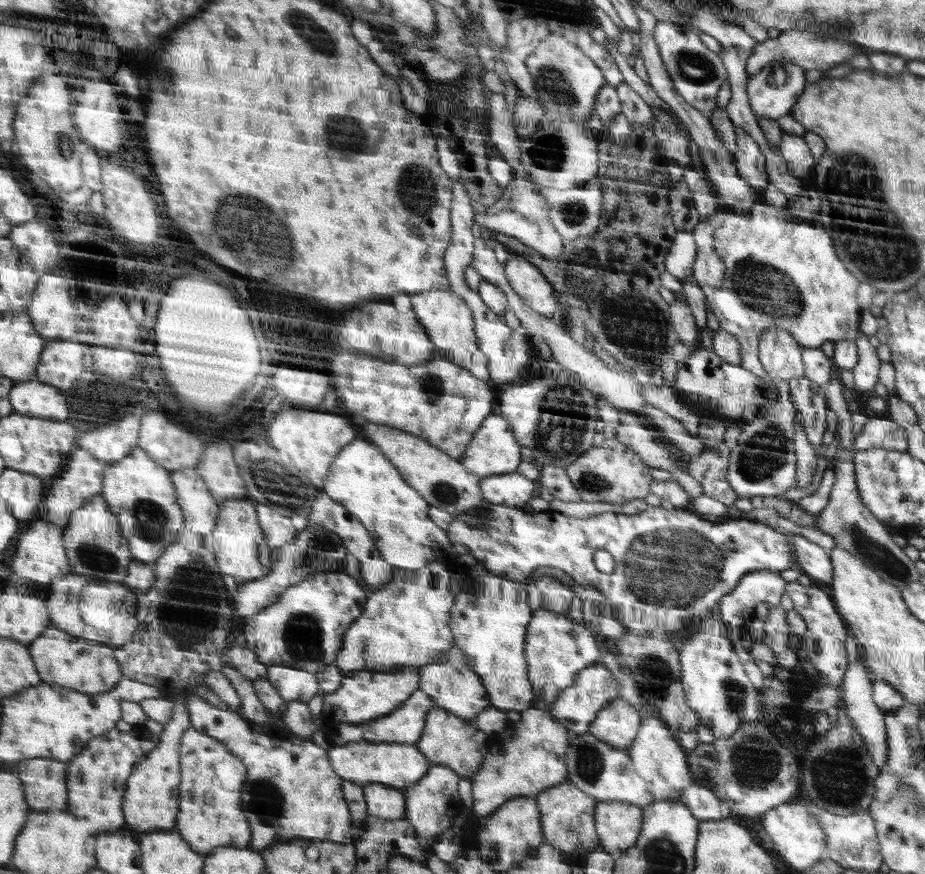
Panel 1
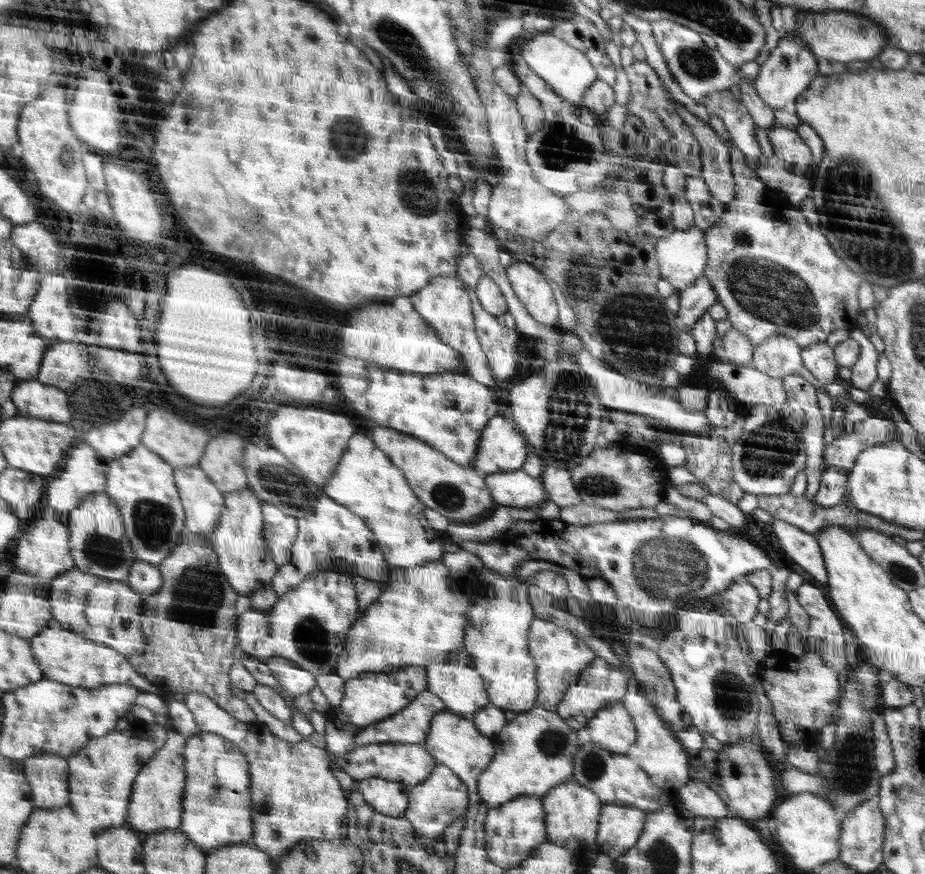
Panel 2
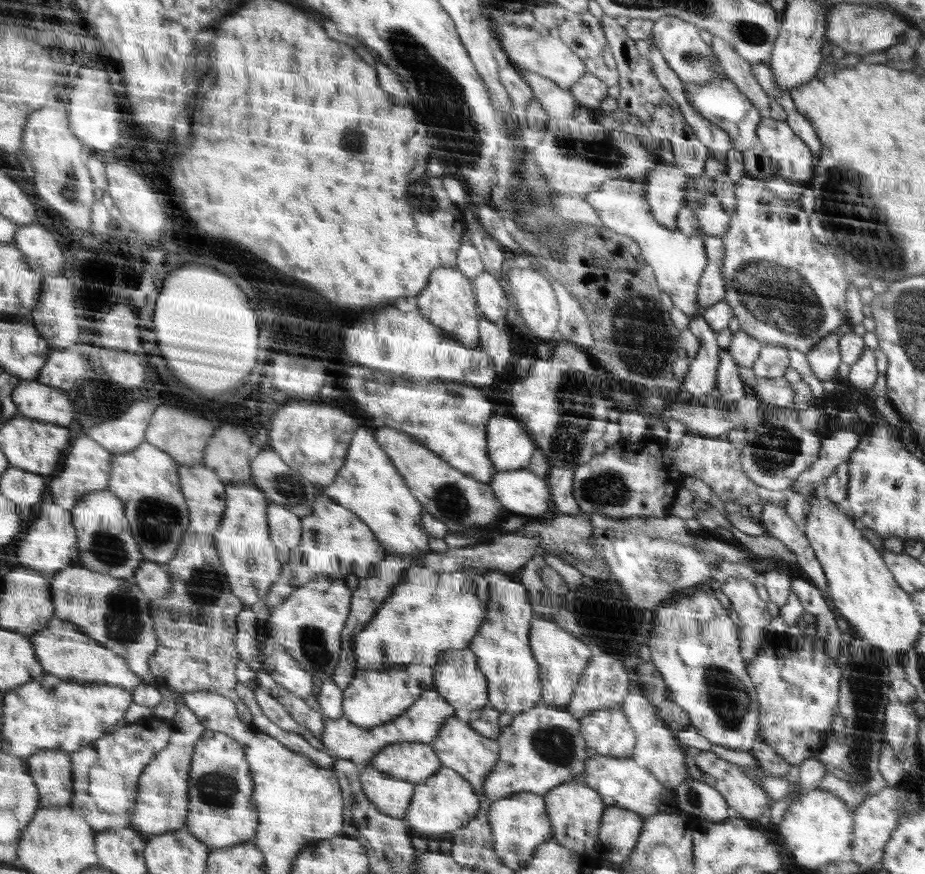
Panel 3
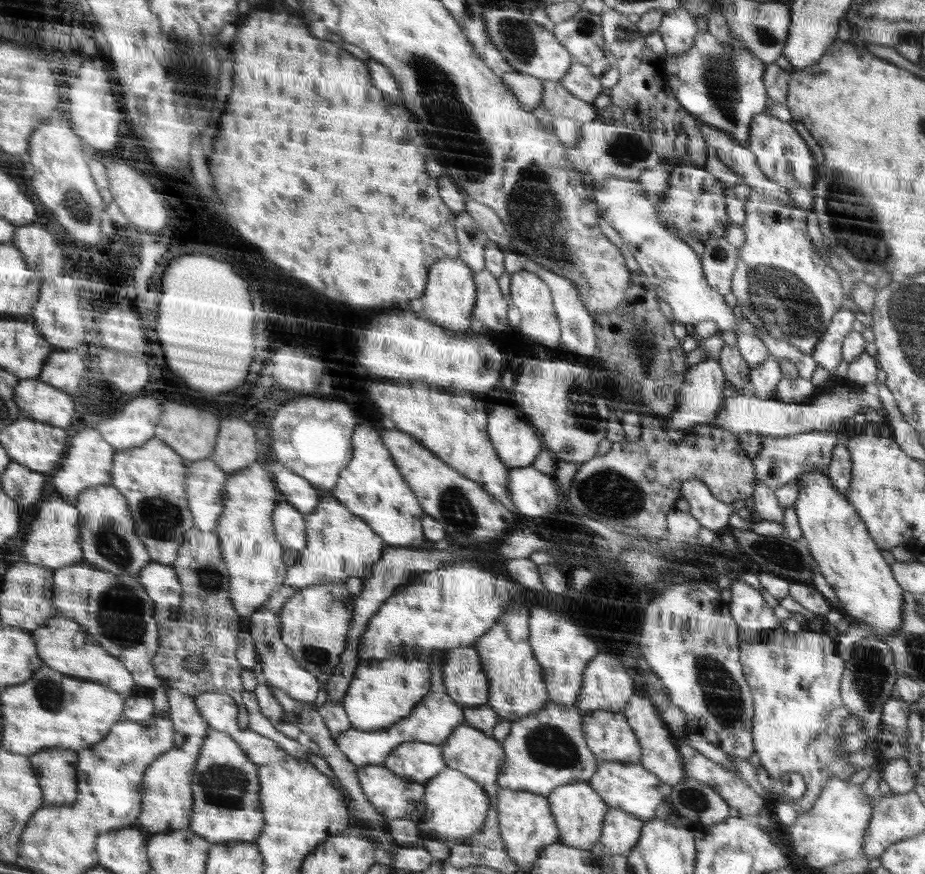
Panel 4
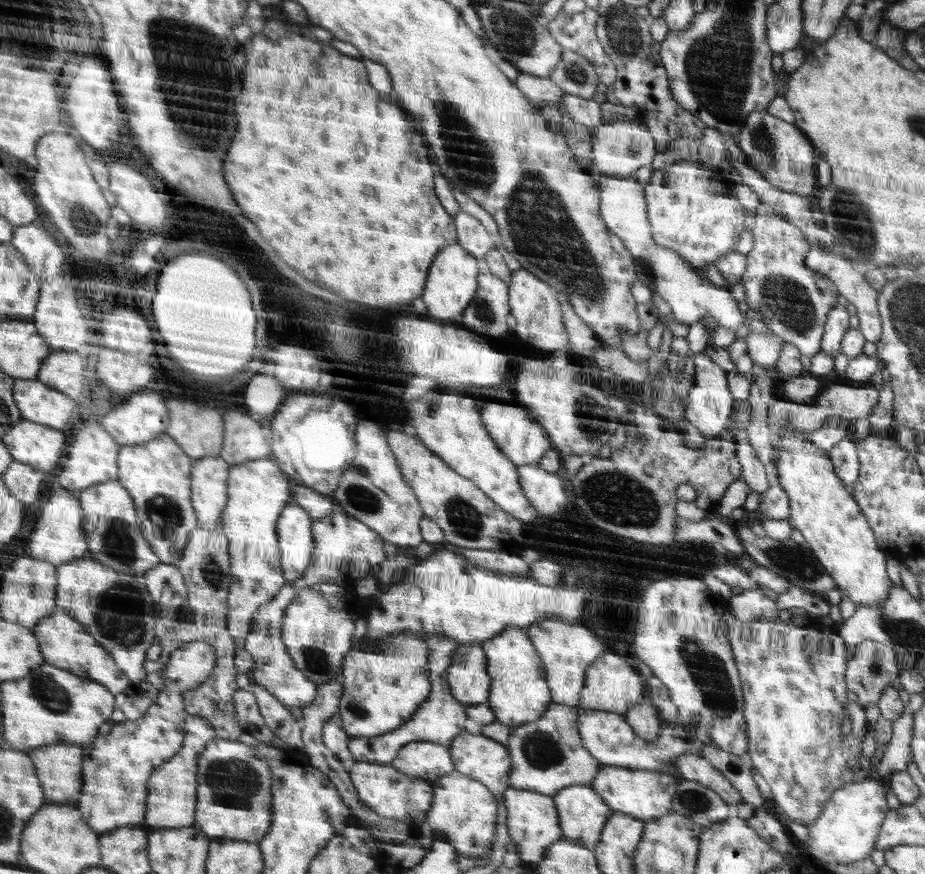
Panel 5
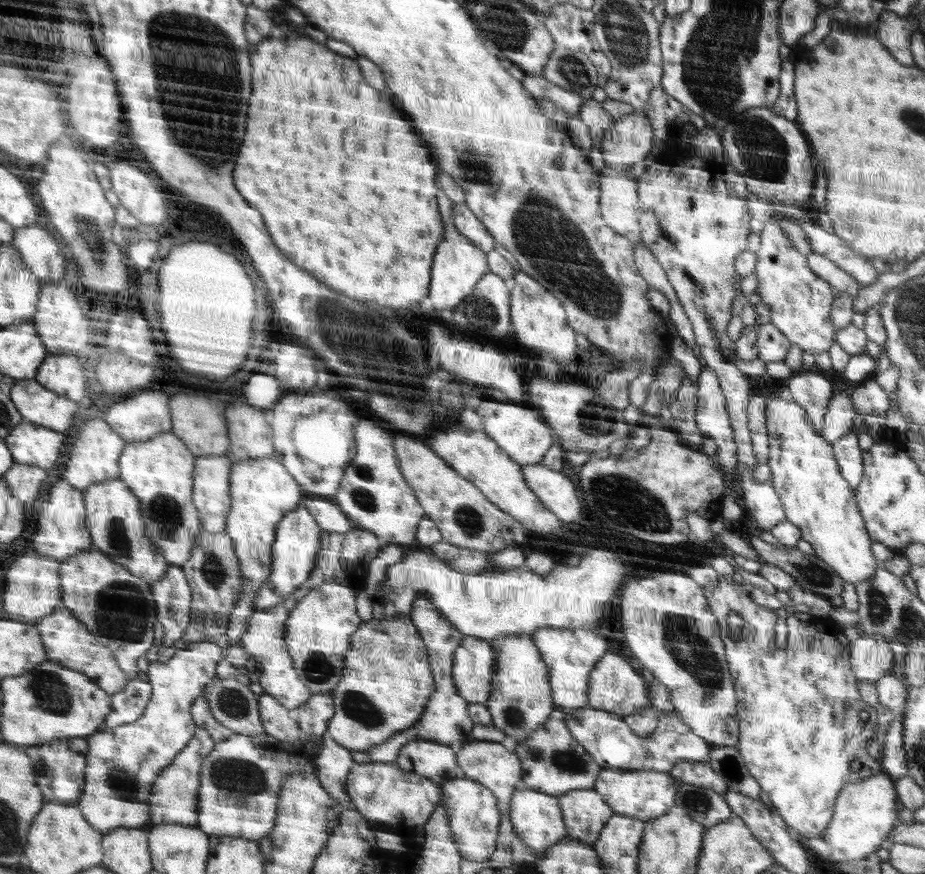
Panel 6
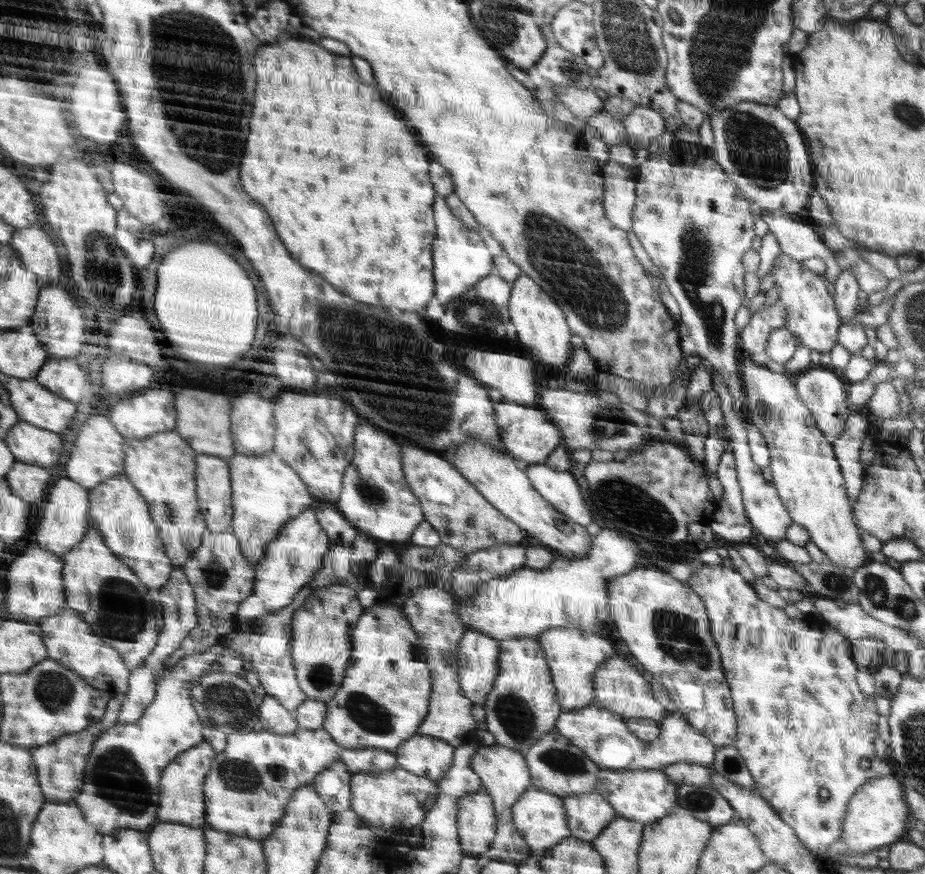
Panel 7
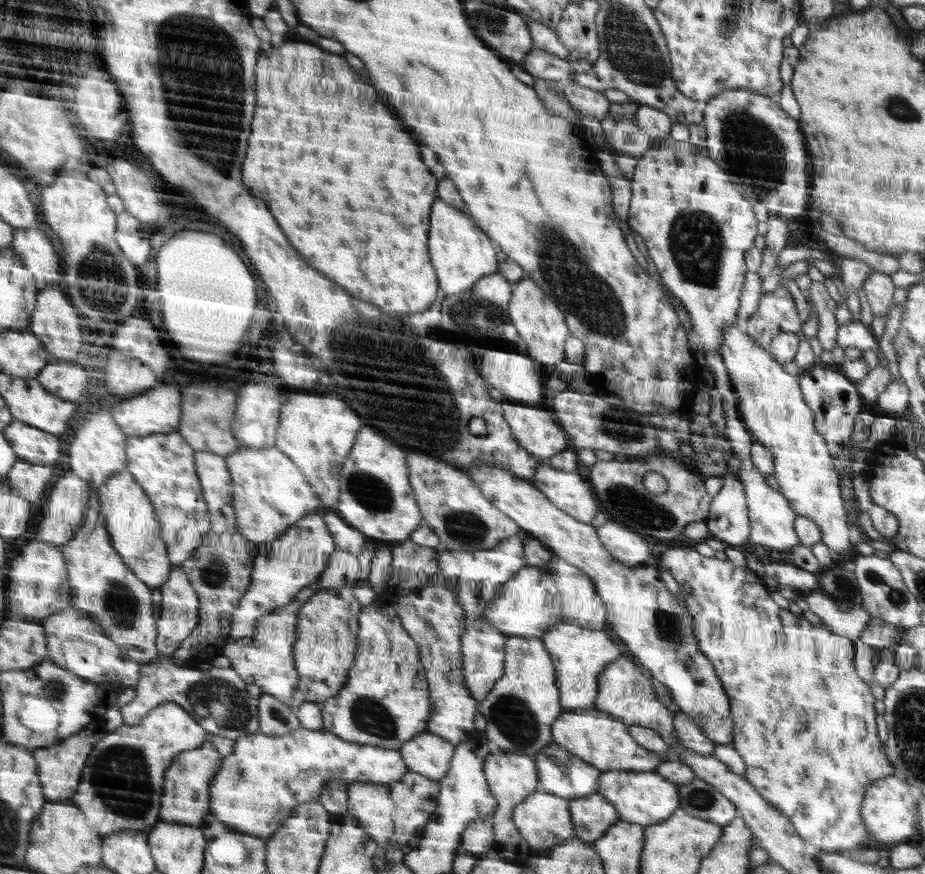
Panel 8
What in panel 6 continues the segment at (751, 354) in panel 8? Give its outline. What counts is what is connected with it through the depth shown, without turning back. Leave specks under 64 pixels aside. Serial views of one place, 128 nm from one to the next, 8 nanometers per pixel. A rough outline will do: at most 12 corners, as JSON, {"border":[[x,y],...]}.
{"border":[[777,386],[770,483],[789,522],[845,582],[877,573],[830,441]]}

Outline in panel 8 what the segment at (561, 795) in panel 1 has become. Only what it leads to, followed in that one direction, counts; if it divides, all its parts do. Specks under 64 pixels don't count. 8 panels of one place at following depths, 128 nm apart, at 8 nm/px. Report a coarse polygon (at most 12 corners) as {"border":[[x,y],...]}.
{"border":[[600,793],[570,799],[576,838],[597,841],[620,820]]}

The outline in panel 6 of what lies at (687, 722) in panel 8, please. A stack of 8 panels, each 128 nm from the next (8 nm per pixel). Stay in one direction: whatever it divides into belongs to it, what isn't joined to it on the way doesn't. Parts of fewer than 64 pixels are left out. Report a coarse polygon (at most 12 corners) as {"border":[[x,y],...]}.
{"border":[[567,713],[570,734],[601,768],[669,773],[712,749],[678,716],[646,738],[621,715]]}

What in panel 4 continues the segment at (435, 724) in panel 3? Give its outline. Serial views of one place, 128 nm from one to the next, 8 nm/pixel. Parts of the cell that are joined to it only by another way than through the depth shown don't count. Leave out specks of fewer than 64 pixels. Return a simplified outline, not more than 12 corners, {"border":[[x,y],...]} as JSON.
{"border":[[432,665],[431,689],[382,732],[350,727],[333,736],[356,766],[382,765],[402,744],[440,745],[464,723]]}

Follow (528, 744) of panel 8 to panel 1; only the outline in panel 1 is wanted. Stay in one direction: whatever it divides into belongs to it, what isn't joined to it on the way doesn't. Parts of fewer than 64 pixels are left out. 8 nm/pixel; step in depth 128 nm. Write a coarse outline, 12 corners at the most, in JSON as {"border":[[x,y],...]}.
{"border":[[469,569],[451,609],[454,647],[494,707],[533,706],[524,654],[529,592]]}

